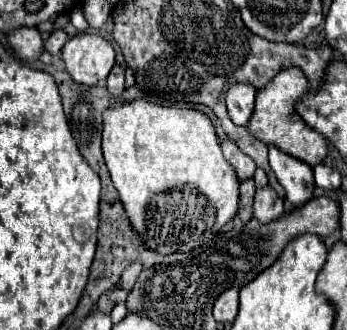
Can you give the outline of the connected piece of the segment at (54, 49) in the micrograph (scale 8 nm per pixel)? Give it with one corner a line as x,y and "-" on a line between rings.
56,29
56,31
52,31
52,33
50,33
50,37
46,39
44,49
46,49
50,55
58,55
58,53
62,51
62,47
64,47
64,43
66,43
66,41
68,41
66,31

